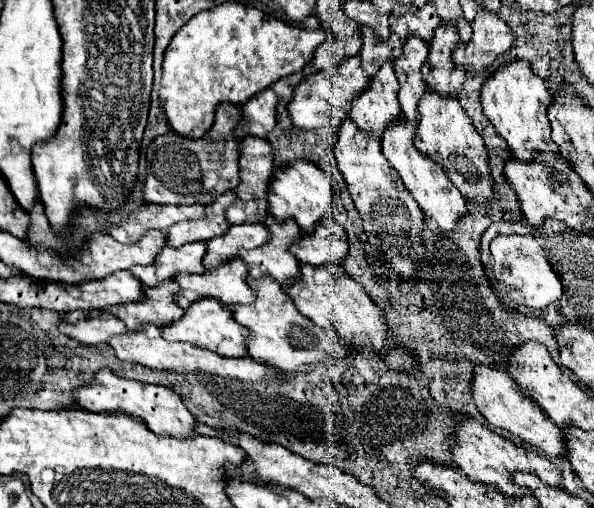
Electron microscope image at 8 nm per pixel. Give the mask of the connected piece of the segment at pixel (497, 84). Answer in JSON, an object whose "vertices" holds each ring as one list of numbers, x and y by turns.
{"vertices":[[513,61,495,69,483,83,481,105,483,105,483,115,507,141,511,153,517,159,531,161,533,151,559,153,557,145,551,141,551,125,547,119,551,93,547,91,543,79,533,73,529,61]]}

